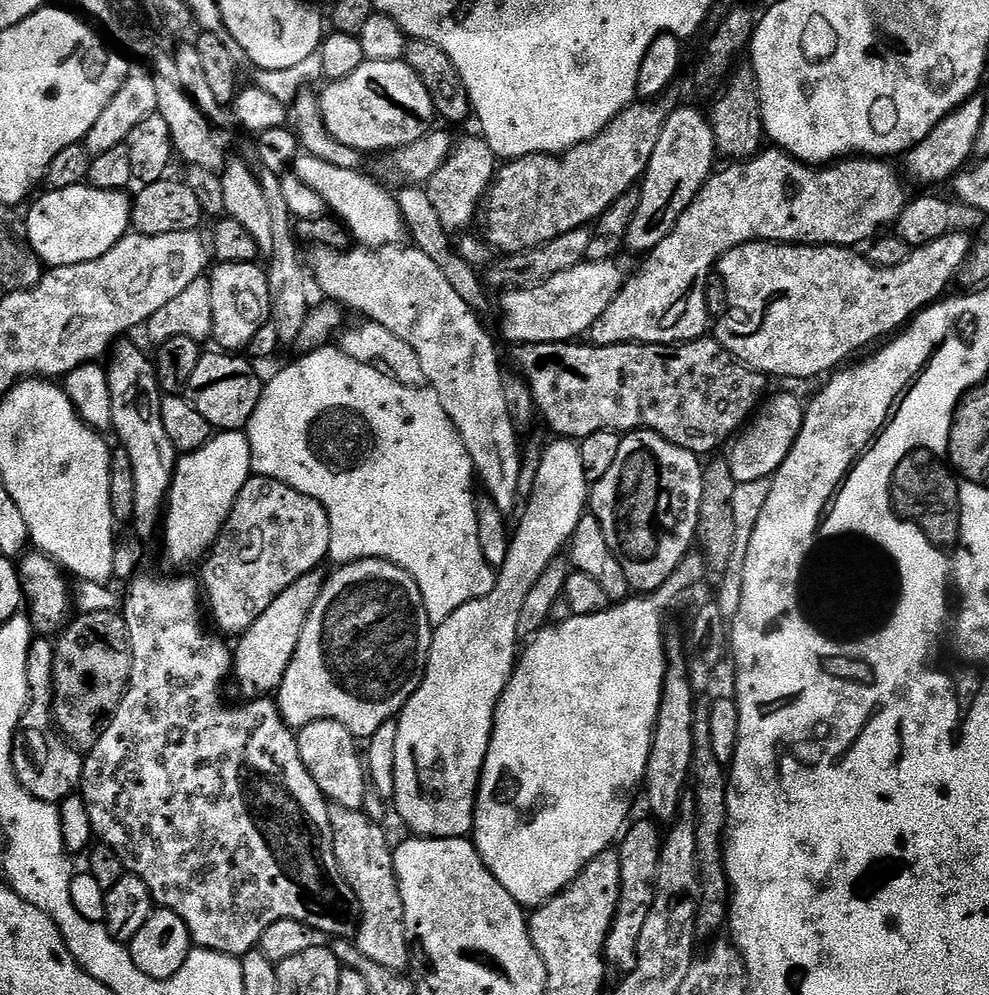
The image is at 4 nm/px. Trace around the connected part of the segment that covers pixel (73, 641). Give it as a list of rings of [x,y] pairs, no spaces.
[[[119,611],[83,613],[59,633],[54,644],[52,663],[51,719],[59,735],[77,750],[93,748],[106,730],[112,715],[118,710],[124,693],[128,691],[128,679],[132,677],[132,654],[128,647],[128,627]]]

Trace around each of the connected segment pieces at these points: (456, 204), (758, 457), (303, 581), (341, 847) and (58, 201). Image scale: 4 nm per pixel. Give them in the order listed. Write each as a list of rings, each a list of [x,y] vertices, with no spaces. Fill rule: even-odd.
[[[479,135],[464,136],[455,141],[452,152],[442,166],[438,166],[438,174],[430,178],[426,185],[426,204],[434,207],[438,219],[445,232],[460,234],[472,223],[477,223],[478,209],[492,187],[498,171],[498,157],[492,153],[488,143]]]
[[[780,392],[769,395],[757,409],[754,419],[739,433],[731,445],[732,452],[728,454],[731,474],[737,484],[754,482],[760,478],[770,478],[775,475],[782,462],[789,456],[801,426],[804,424],[805,405],[792,394]]]
[[[317,570],[298,578],[294,586],[288,586],[266,610],[239,637],[234,648],[234,681],[240,687],[241,697],[264,698],[275,693],[280,687],[282,678],[286,678],[286,670],[294,658],[294,650],[298,650],[298,638],[302,638],[302,630],[306,626],[306,618],[310,618],[310,610],[314,610],[314,602],[324,589],[325,573]]]
[[[332,804],[328,813],[334,858],[358,909],[354,946],[370,958],[370,962],[376,962],[390,972],[403,973],[404,967],[410,964],[410,941],[404,925],[402,894],[398,890],[393,849],[390,844],[388,848],[388,836],[367,816],[367,811]]]
[[[85,182],[66,186],[66,190],[48,190],[28,212],[26,239],[41,265],[49,269],[94,262],[115,246],[132,228],[132,200],[127,191],[98,190]]]

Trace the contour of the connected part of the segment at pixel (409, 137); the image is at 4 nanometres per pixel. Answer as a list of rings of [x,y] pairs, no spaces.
[[[365,60],[350,78],[333,80],[324,93],[319,93],[321,117],[328,135],[345,146],[365,154],[387,154],[410,142],[418,142],[433,131],[438,117],[430,90],[422,86],[422,78],[404,60],[374,62]]]

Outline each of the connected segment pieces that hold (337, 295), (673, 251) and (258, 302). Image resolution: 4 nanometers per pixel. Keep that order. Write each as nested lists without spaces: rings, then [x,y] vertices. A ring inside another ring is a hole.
[[[320,246],[317,247],[316,253],[312,256],[312,266],[310,264],[311,271],[316,271],[316,284],[325,292],[329,301],[335,302],[345,309],[351,310],[353,308],[356,312],[361,312],[361,317],[367,318],[371,323],[381,324],[386,326],[386,330],[390,330],[394,334],[398,334],[398,338],[402,338],[402,342],[408,343],[410,346],[414,346],[414,354],[418,354],[418,358],[422,362],[422,370],[424,371],[425,381],[430,385],[433,392],[438,394],[438,398],[442,402],[442,410],[446,410],[446,414],[450,418],[450,422],[454,422],[454,426],[458,430],[458,434],[462,438],[462,442],[466,446],[466,450],[470,454],[472,459],[472,466],[475,475],[484,483],[484,492],[486,496],[494,502],[495,506],[498,506],[498,510],[505,514],[515,513],[516,508],[516,495],[520,492],[520,440],[521,437],[516,431],[514,422],[510,418],[510,409],[506,407],[506,390],[504,389],[505,373],[500,372],[500,356],[496,353],[496,344],[492,341],[492,336],[486,329],[480,325],[481,317],[478,313],[472,309],[462,300],[461,295],[457,293],[447,282],[446,277],[442,274],[442,270],[438,268],[437,263],[432,258],[428,257],[419,248],[415,246],[393,246],[391,248],[378,248],[375,250],[369,250],[359,246],[353,247],[353,252],[339,252],[336,246]]]
[[[772,146],[767,150],[757,152],[750,160],[733,163],[731,165],[733,168],[724,168],[721,172],[719,169],[715,174],[708,177],[708,183],[704,185],[704,189],[696,197],[695,202],[684,211],[682,218],[678,218],[672,233],[666,238],[662,238],[662,242],[658,242],[656,249],[645,259],[648,261],[641,266],[640,273],[634,277],[631,275],[627,279],[624,287],[616,295],[614,302],[606,310],[606,314],[602,314],[602,318],[598,318],[598,322],[594,322],[590,333],[591,343],[597,346],[601,344],[667,344],[671,346],[674,344],[686,344],[690,340],[701,339],[707,333],[704,331],[707,328],[709,331],[710,328],[710,320],[708,324],[708,275],[711,272],[713,275],[714,269],[720,263],[720,259],[731,248],[737,248],[743,244],[751,244],[753,240],[763,240],[778,244],[811,244],[813,246],[833,244],[839,248],[852,248],[853,246],[860,246],[856,244],[862,243],[861,245],[863,245],[865,242],[871,241],[877,233],[884,230],[879,230],[879,228],[884,228],[887,224],[888,227],[895,225],[910,199],[910,193],[904,189],[905,177],[903,175],[900,175],[901,177],[896,176],[895,170],[888,164],[891,163],[884,158],[845,158],[839,162],[815,168],[807,164],[801,164],[799,160],[794,159],[788,153]]]
[[[217,263],[210,272],[210,310],[212,311],[212,340],[229,354],[247,349],[271,314],[270,286],[267,271],[259,263]]]

